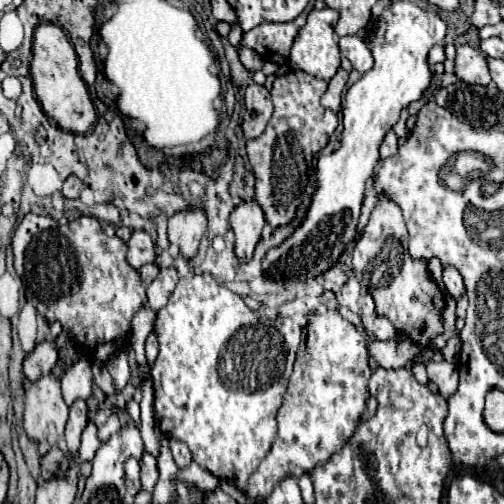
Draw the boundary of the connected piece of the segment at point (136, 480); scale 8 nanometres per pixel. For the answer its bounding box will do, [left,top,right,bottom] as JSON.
[124,458,142,496]

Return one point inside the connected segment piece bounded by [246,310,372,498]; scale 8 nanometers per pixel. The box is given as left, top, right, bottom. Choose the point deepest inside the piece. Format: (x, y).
(326, 398)

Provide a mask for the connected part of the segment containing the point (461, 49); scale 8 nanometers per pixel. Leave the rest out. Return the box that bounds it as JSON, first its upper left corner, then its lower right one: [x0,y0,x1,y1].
[456,46,490,84]

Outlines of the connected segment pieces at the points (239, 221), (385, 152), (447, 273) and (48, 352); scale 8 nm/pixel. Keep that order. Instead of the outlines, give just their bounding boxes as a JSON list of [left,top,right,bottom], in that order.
[[230,200,264,262],[380,130,398,158],[444,268,464,300],[24,340,58,380]]

